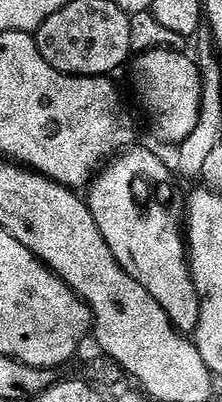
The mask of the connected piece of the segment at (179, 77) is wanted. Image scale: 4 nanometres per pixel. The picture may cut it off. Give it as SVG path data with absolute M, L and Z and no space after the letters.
M149 51L138 57L139 88L146 108L153 116L154 134L163 142L182 143L195 130L200 117L201 73L198 63L186 53Z

